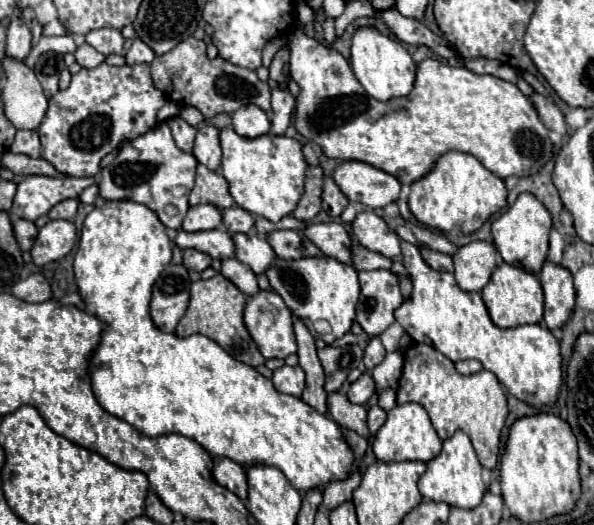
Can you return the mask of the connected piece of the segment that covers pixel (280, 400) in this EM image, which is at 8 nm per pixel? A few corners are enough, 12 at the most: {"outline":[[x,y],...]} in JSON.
{"outline":[[144,204],[84,220],[100,406],[146,436],[348,478],[338,422],[202,334],[154,326],[172,244]]}

